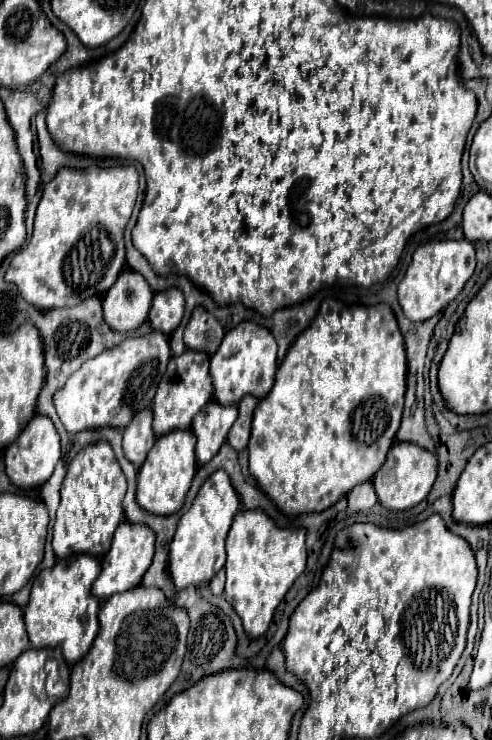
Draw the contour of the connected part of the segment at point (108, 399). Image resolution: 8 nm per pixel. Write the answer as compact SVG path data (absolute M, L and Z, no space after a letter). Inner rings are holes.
M162 332L126 338L118 346L98 354L96 358L90 358L74 374L70 374L66 384L54 394L54 406L64 428L70 434L104 426L124 430L138 412L152 406L152 398L170 358L172 352L168 336Z

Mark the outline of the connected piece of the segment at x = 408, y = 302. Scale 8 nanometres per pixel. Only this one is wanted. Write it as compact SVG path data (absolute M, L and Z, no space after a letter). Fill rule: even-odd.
M442 240L442 242L428 242L420 246L412 262L398 284L398 302L412 322L424 322L438 314L448 302L452 302L464 288L464 284L470 280L476 266L474 246L468 240Z

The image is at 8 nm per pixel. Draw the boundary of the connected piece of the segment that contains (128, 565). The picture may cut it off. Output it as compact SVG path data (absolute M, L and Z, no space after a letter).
M122 522L122 524L118 526L118 530L114 532L112 548L110 548L108 554L102 558L102 572L100 572L98 580L94 582L94 596L98 596L98 600L106 600L106 598L110 598L112 594L126 592L126 590L138 586L138 584L142 582L144 572L146 572L148 566L152 564L154 540L156 540L156 534L154 534L148 526Z

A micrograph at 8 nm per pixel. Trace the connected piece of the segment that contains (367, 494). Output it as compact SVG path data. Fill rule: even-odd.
M364 482L358 484L350 494L348 494L348 510L350 512L360 512L360 510L368 510L378 502L378 496L374 492L372 482Z

